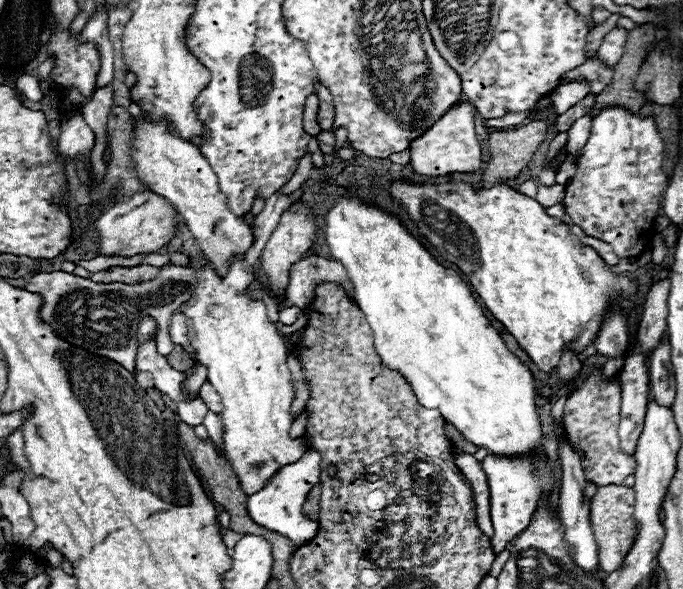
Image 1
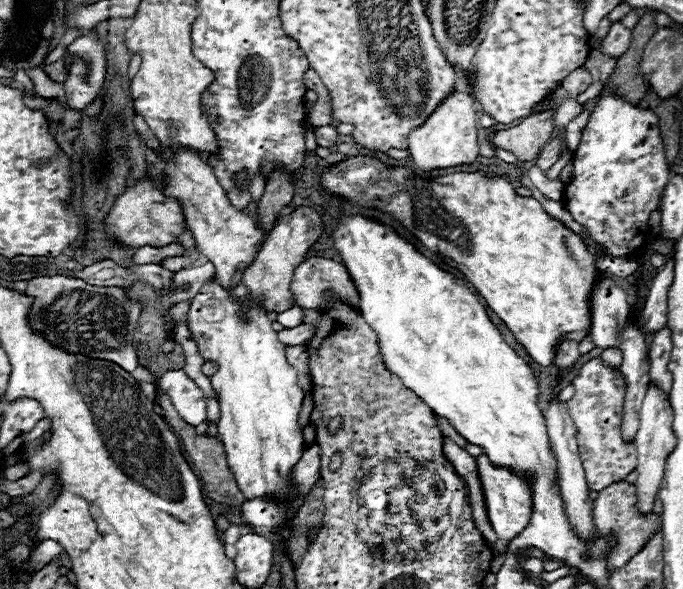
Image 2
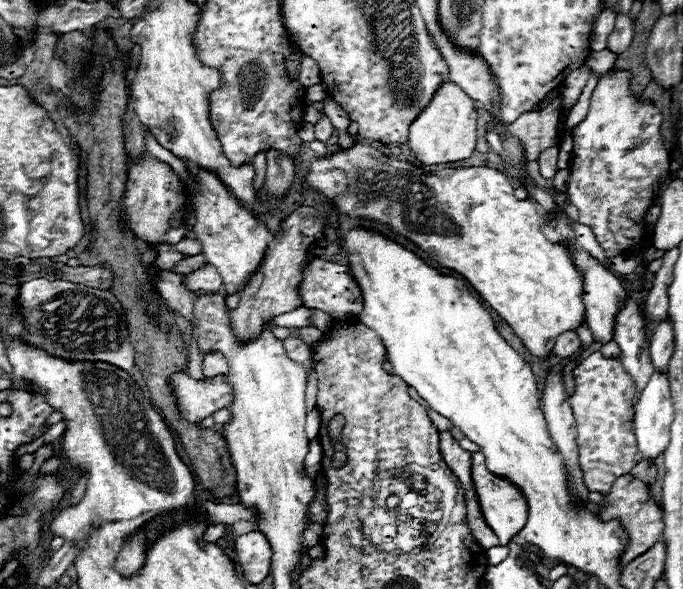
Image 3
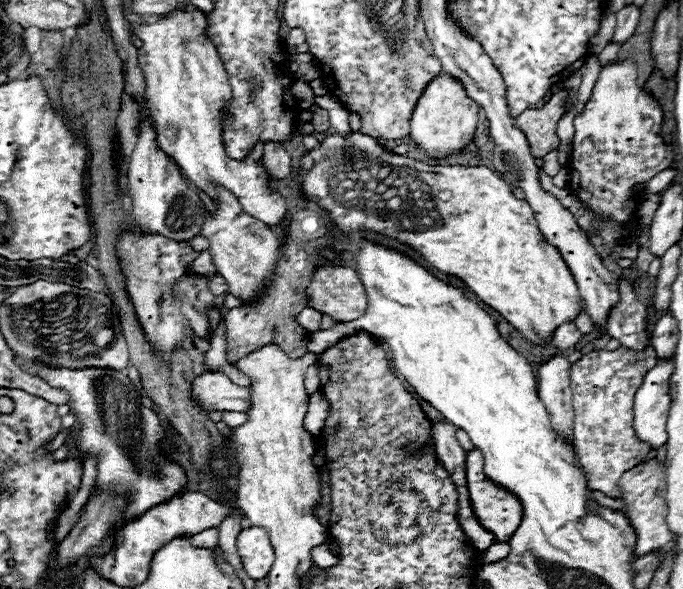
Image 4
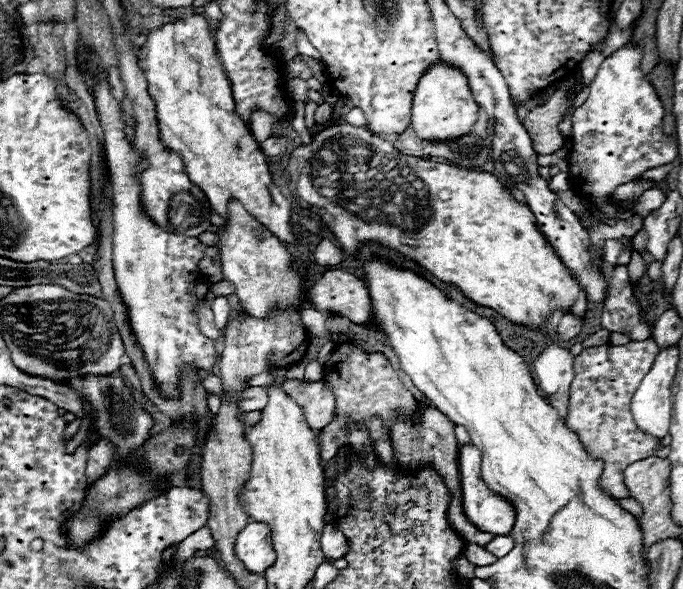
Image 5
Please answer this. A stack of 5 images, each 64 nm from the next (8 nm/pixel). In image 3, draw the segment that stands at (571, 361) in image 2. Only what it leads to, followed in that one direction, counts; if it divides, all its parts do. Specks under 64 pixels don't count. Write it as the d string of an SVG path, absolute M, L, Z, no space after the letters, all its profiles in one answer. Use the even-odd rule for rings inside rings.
M564 332L556 344L554 344L554 354L560 358L560 360L566 360L566 358L572 358L580 352L580 340L578 340L578 334L576 332Z

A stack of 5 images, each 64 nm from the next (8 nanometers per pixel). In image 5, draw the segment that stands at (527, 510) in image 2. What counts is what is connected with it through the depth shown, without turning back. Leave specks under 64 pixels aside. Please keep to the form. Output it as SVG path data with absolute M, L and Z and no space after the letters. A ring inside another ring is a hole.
M472 444L460 446L460 480L462 480L462 494L464 494L464 512L466 512L468 520L472 520L472 524L476 524L480 530L498 534L498 536L506 536L514 528L516 510L514 510L512 502L498 496L494 490L490 490L486 486L486 482L482 480L480 464L482 464L482 454L476 446L472 446Z

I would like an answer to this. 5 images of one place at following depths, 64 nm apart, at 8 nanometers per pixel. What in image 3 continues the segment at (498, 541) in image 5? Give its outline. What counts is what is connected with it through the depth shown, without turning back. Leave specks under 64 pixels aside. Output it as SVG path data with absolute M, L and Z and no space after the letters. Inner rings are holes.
M494 546L494 548L488 548L486 552L488 552L490 564L500 564L508 556L508 546Z

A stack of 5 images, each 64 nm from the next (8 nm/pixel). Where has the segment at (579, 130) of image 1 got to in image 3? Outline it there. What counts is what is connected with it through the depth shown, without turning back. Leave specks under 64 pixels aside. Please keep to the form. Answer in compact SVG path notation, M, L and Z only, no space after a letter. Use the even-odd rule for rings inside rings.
M590 74L588 84L586 84L586 88L584 88L584 92L582 92L578 104L574 106L574 110L568 114L568 118L566 118L566 122L564 122L566 128L574 130L574 128L576 128L576 126L586 118L586 114L588 114L588 106L590 106L590 94L592 94L594 88L596 88L596 76Z

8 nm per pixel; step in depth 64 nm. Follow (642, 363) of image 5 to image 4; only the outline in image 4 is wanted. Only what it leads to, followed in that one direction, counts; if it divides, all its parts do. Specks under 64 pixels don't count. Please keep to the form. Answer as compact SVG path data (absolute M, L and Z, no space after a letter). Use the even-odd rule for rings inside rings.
M652 346L646 348L642 354L628 352L626 348L618 348L614 352L594 350L580 358L572 366L572 408L574 408L574 444L578 450L580 466L588 476L588 488L606 494L608 498L620 496L618 480L624 471L627 471L644 460L648 454L648 446L642 444L632 428L632 406L634 406L634 388L640 388L642 376L656 366L656 352Z

